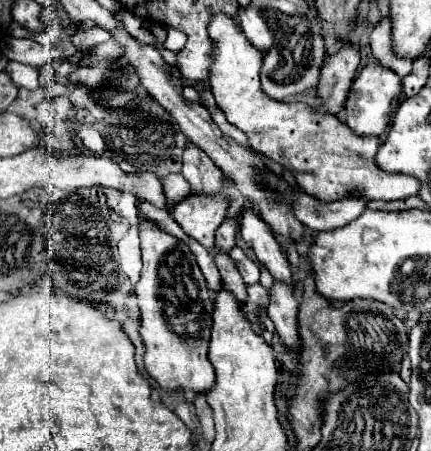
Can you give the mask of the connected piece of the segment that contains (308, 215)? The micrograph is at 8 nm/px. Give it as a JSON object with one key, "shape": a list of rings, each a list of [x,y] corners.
{"shape":[[[268,173],[266,177],[268,177],[272,191],[276,191],[282,197],[292,201],[296,219],[314,231],[332,231],[332,229],[338,229],[338,227],[350,223],[366,209],[366,205],[370,201],[368,197],[360,197],[360,195],[352,193],[350,197],[344,197],[340,201],[322,203],[322,201],[306,195],[304,191],[292,189],[286,181],[280,181],[274,173]]]}

